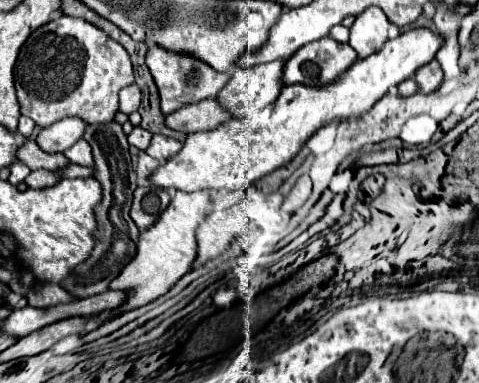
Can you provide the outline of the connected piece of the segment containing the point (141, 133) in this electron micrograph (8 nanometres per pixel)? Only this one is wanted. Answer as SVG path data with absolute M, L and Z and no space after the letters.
M134 126L134 130L128 134L128 142L140 150L146 150L148 144L150 144L150 138L152 138L152 132L148 132L146 128L142 126Z

